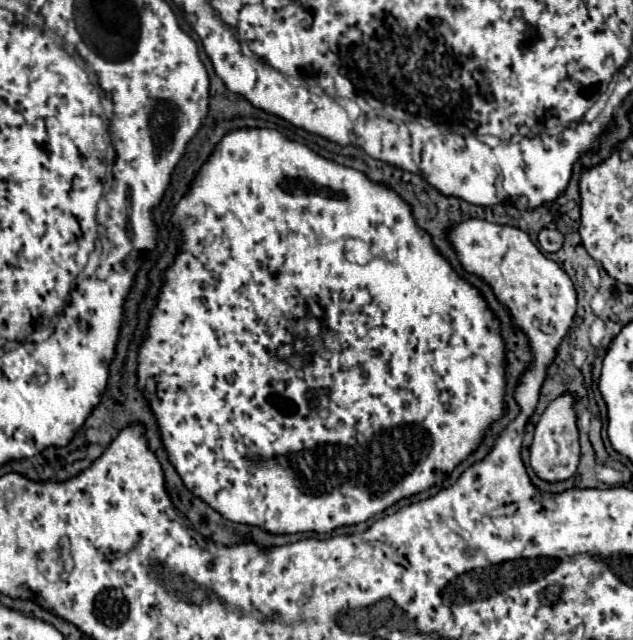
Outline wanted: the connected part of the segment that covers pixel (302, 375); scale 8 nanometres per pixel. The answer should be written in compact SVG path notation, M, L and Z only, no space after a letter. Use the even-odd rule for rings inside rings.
M241 129L241 131L231 131L227 133L221 143L217 145L215 153L207 159L207 163L201 167L199 171L199 177L197 181L193 183L191 187L191 195L183 197L177 207L175 207L175 215L173 215L173 223L175 227L181 229L181 235L183 235L183 249L179 251L179 255L175 257L175 263L171 269L165 271L165 285L159 293L159 303L151 315L151 321L149 321L149 329L147 329L147 341L143 343L141 351L139 351L139 387L145 391L145 385L149 379L157 381L157 391L153 395L149 395L145 391L145 397L149 399L149 405L155 413L155 417L159 419L159 427L161 427L161 435L163 435L163 443L165 443L165 449L169 453L169 459L171 463L175 465L177 473L181 475L185 487L197 495L199 499L203 499L205 503L209 503L215 511L219 511L225 519L229 521L235 521L235 523L245 523L245 525L257 525L269 533L301 533L301 531L317 531L317 533L329 533L337 527L343 527L343 525L353 525L353 523L361 523L361 521L367 521L369 517L381 513L383 509L391 507L395 501L403 499L403 497L411 497L419 491L425 491L429 489L431 485L437 485L445 479L445 475L449 471L455 469L455 465L459 465L479 443L481 443L481 437L483 433L489 429L489 425L493 421L497 421L501 415L503 415L503 385L505 385L505 353L503 353L503 341L501 341L501 335L499 335L499 323L495 321L493 313L487 309L487 303L483 301L483 297L479 295L477 289L473 289L467 281L463 281L461 277L457 277L457 273L451 269L451 265L433 249L431 245L431 239L425 231L421 231L415 221L413 221L413 215L411 215L411 209L385 185L377 185L377 183L371 183L363 173L355 171L355 169L349 169L349 167L341 167L333 161L327 161L319 155L315 155L309 147L301 145L301 143L293 143L289 139L285 139L279 131L275 129ZM347 239L361 239L361 241L367 241L371 247L373 247L373 261L367 263L367 265L353 265L349 263L345 257L343 257L343 243ZM297 337L303 337L305 345L307 347L295 349L295 341Z

